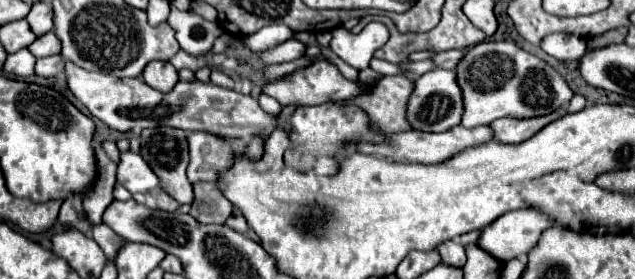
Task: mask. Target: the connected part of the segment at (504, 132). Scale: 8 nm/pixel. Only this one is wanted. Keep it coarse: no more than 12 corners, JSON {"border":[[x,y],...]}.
{"border":[[565,109],[541,119],[497,119],[497,141],[521,143],[559,119]]}

